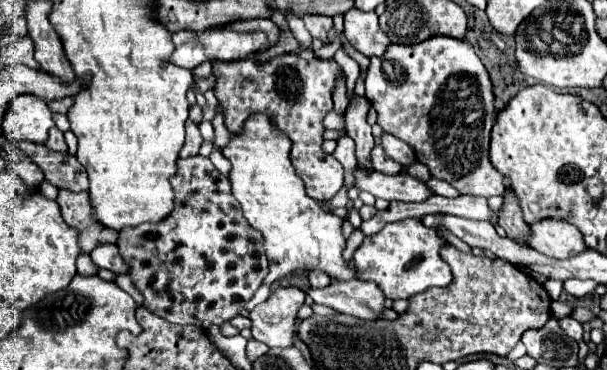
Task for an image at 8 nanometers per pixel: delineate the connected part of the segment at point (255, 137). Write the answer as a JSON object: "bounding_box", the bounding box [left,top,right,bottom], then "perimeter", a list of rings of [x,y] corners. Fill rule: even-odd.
{"bounding_box":[222,112,356,312],"perimeter":[[[254,112],[244,122],[242,130],[232,134],[230,142],[222,150],[222,156],[230,160],[232,166],[228,174],[232,194],[240,202],[248,224],[262,232],[266,256],[270,262],[270,272],[264,278],[260,290],[244,306],[248,312],[270,296],[270,286],[276,278],[290,276],[298,268],[318,268],[336,280],[356,278],[354,268],[342,262],[342,250],[346,246],[342,236],[342,218],[326,212],[306,194],[304,182],[290,162],[290,148],[290,138],[282,134],[282,130],[278,130],[266,114]]]}

